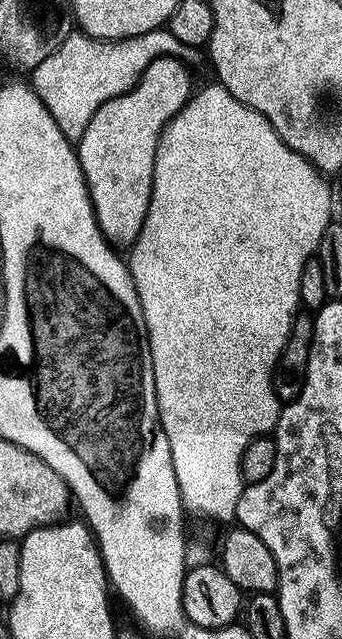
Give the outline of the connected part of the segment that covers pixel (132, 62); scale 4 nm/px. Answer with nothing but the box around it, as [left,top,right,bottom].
[31,29,195,141]

